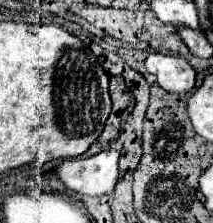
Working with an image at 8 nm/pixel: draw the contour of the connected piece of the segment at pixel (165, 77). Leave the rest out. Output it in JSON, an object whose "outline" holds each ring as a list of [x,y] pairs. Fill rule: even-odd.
{"outline":[[[152,53],[146,59],[146,69],[156,75],[156,81],[168,93],[186,93],[194,89],[196,71],[182,57]]]}

